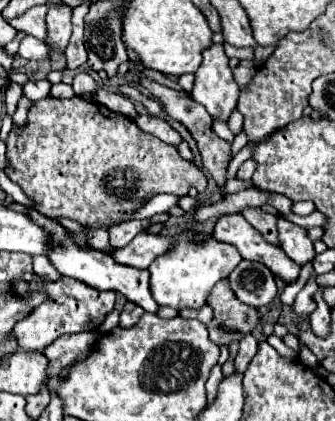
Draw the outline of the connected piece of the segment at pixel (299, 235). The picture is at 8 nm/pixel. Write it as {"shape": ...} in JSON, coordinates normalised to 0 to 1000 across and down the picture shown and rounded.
{"shape":[[[830,518],[830,570],[836,589],[860,603],[860,613],[872,613],[896,632],[931,622],[943,608],[931,570],[919,565],[913,546],[848,518]]]}

